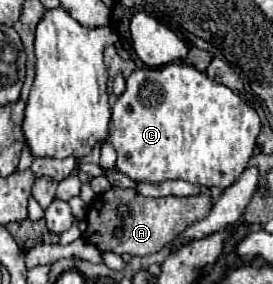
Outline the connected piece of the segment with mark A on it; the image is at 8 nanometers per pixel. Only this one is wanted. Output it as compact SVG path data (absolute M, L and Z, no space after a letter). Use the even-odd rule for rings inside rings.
M110 188L108 192L96 196L96 200L88 206L86 212L86 232L84 240L96 246L100 252L114 254L132 254L132 256L148 256L160 252L166 244L178 238L188 226L198 220L204 220L212 208L208 196L162 196L162 198L146 198L132 188ZM120 206L128 206L128 216L118 216Z

